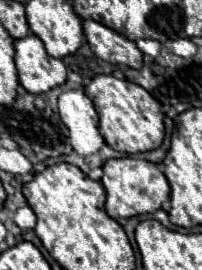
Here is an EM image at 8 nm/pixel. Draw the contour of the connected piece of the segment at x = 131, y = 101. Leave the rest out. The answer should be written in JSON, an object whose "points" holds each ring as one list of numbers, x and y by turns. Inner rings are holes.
{"points":[[101,74,101,76,95,76,85,86,85,94,91,98,99,114,99,132,113,150,119,150,125,154,137,154,137,152,147,152,161,146,165,136,163,112,159,102,145,88,129,80,119,80,115,76]]}

